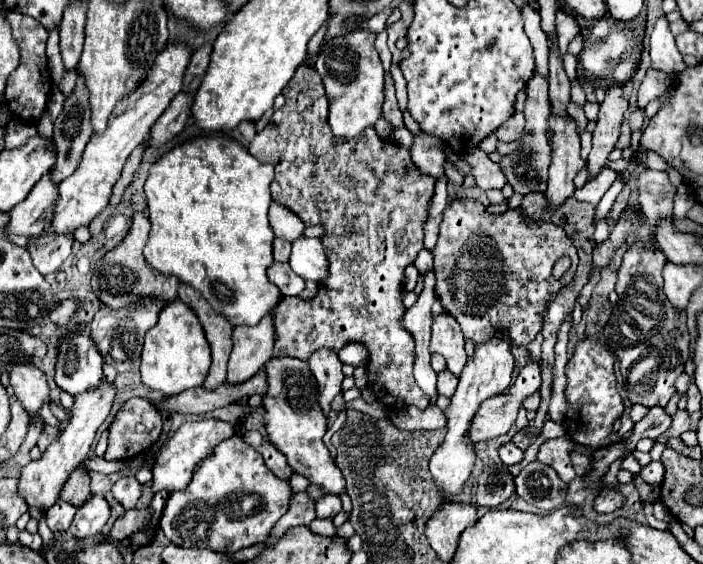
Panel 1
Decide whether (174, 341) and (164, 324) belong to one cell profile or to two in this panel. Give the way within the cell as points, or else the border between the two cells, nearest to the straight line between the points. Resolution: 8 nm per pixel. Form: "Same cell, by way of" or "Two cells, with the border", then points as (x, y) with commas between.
Same cell, by way of (176, 336)

